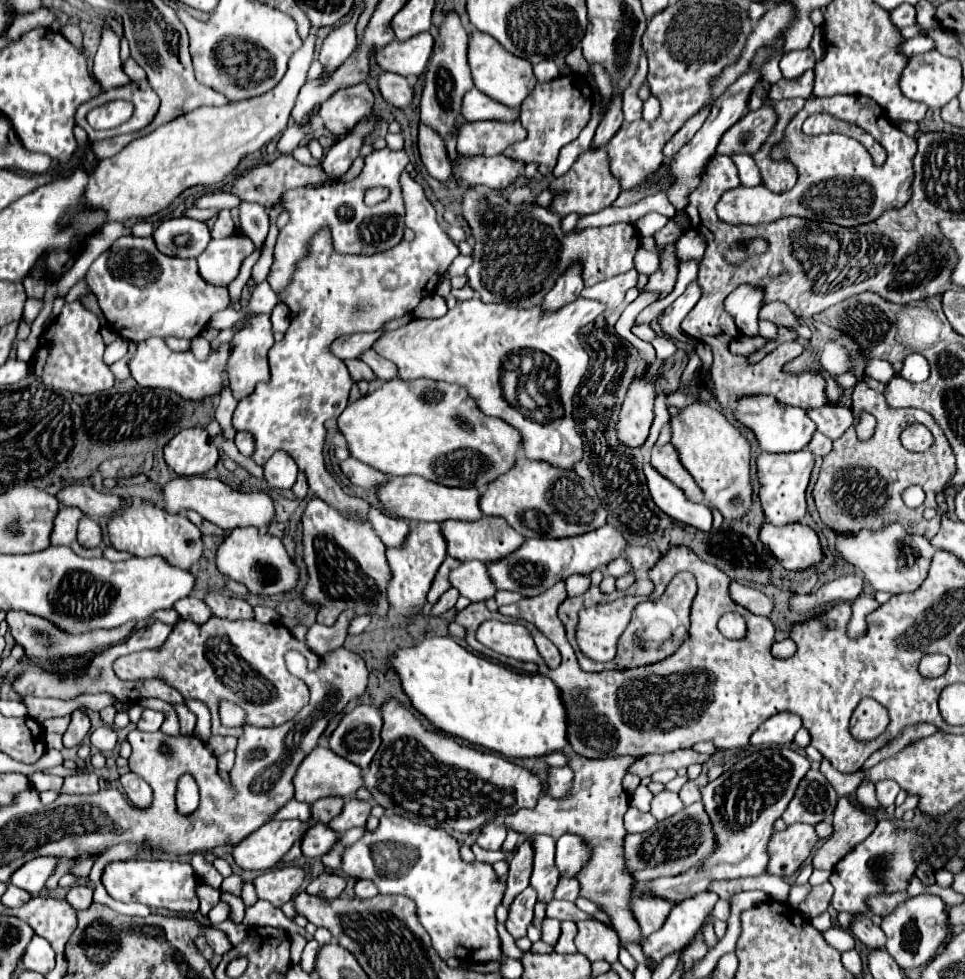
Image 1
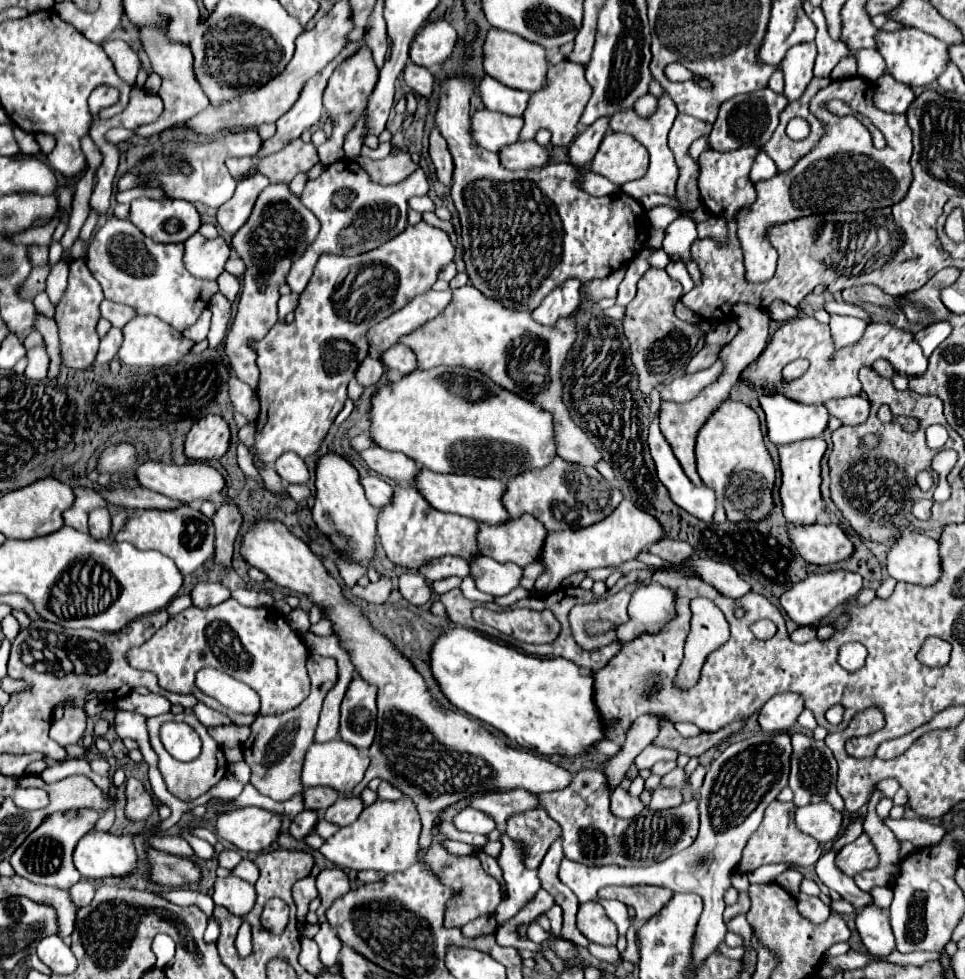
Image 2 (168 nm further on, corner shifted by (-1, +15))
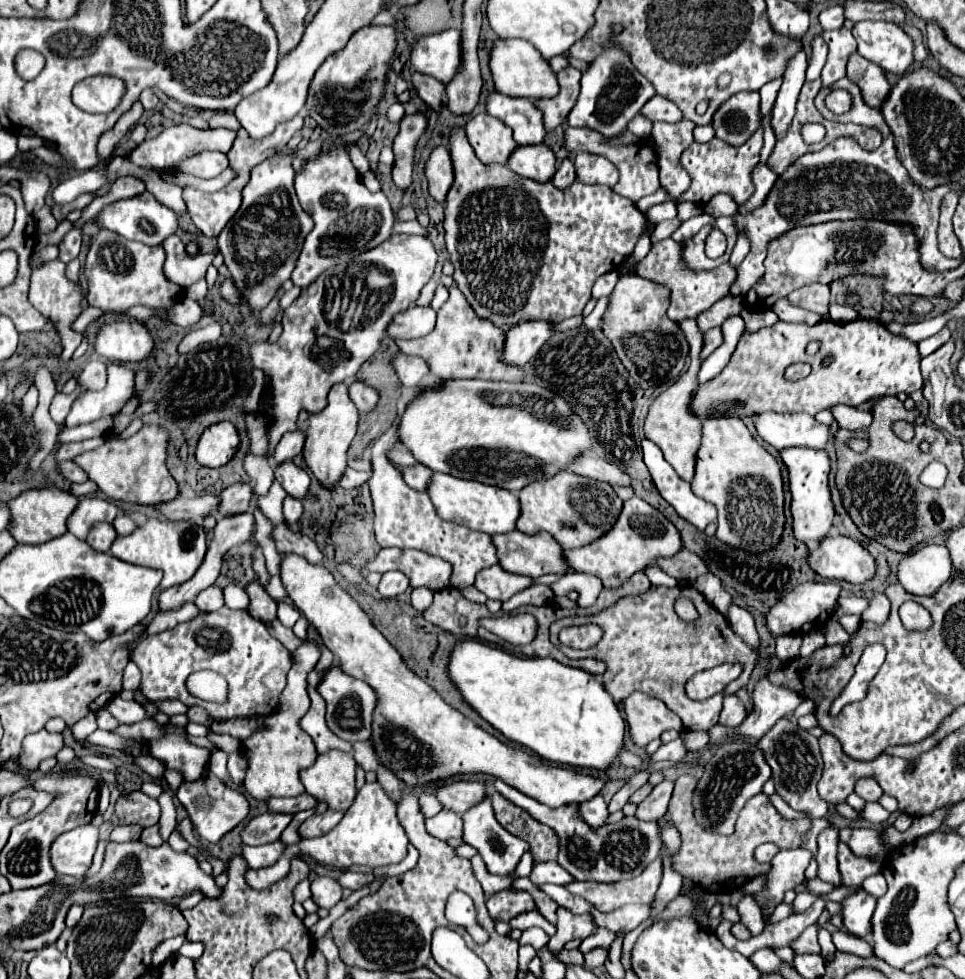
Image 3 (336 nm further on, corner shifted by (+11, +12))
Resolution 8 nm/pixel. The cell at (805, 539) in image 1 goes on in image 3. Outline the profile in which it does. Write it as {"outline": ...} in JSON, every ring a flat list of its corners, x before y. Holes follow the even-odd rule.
{"outline":[[837,535,823,539,819,549,811,551,809,565,825,579,843,579,861,585,875,575,875,557,857,541]]}

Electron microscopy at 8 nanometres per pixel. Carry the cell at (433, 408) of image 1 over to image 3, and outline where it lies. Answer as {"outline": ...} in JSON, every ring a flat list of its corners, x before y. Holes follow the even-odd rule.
{"outline":[[449,379,437,391,427,391,407,403,399,415,399,437,415,459,433,471,445,471,461,479,473,479,519,493,527,483,551,479,591,449,589,427,557,393,533,383]]}

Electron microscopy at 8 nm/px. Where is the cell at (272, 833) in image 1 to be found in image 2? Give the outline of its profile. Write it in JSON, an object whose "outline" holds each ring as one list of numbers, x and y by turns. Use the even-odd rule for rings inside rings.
{"outline":[[249,806,219,814,217,834,243,852,263,852,281,832,281,816]]}

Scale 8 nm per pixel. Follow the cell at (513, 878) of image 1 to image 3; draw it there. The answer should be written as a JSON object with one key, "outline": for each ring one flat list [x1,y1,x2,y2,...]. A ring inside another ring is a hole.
{"outline":[[497,791,491,795,491,799,493,799,495,817,501,823,501,827,507,829,511,835,525,839,531,847,533,859,537,859,537,861,539,859,541,861,557,859,559,839,553,829,535,821,527,811,523,811,517,805,513,805,511,801,503,799,503,795,499,795]]}

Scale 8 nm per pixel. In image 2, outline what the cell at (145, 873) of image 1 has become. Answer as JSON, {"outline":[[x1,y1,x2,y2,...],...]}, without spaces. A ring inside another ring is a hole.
{"outline":[[87,832,73,854,73,862,75,868,81,872,83,878,107,878,107,876,131,876,137,870,139,864,139,856,137,850,133,846,133,836,113,836,107,832]]}

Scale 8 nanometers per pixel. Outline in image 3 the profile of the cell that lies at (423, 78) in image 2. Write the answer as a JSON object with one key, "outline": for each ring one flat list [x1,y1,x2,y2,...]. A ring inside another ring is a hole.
{"outline":[[413,73,411,77,413,87,417,91,417,95,435,111,441,111,443,107,443,99,445,99,445,85,439,83,437,79,423,75,423,73]]}

